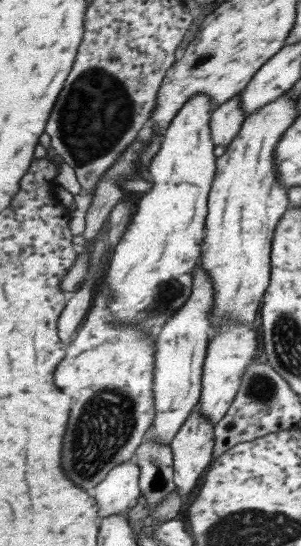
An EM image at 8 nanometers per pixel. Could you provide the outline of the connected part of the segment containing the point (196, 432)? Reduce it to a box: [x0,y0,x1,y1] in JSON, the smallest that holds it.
[170,405,215,502]

